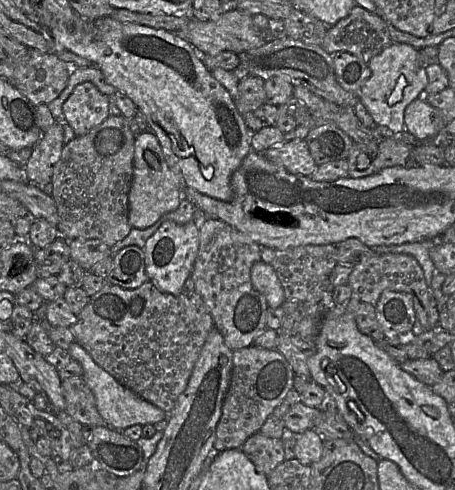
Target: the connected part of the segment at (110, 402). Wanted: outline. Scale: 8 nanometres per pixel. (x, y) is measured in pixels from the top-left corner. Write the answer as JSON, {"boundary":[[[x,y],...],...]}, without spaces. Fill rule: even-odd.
{"boundary":[[[74,341],[70,345],[68,351],[72,359],[78,361],[82,366],[82,377],[89,389],[92,391],[96,407],[103,419],[106,421],[107,426],[122,431],[132,425],[153,425],[154,423],[167,418],[168,414],[165,411],[135,394],[100,367],[77,341]]]}

